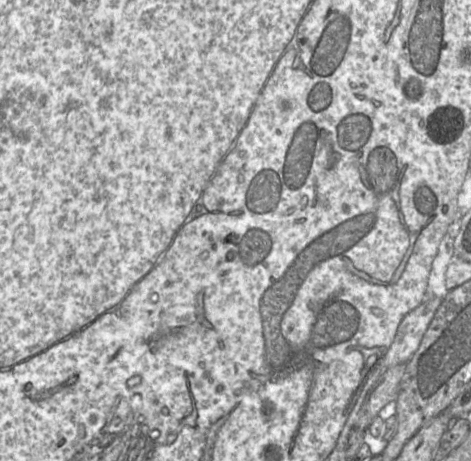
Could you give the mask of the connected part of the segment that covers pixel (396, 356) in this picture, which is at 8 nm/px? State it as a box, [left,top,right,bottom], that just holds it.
[379,297,442,369]

